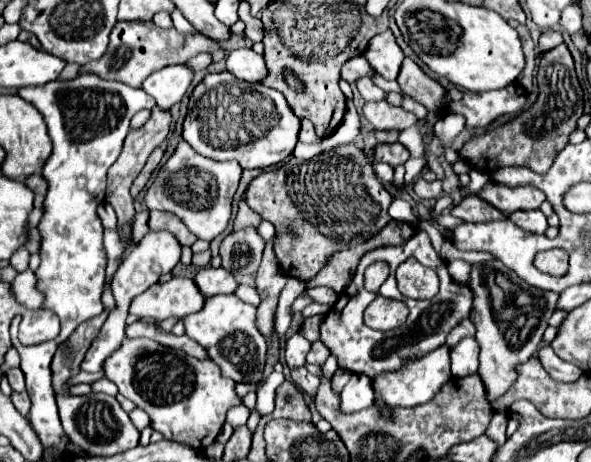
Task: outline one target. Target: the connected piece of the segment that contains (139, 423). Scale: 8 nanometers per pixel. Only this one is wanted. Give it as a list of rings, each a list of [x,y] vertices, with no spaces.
[[[135,408],[133,412],[129,412],[129,418],[137,430],[143,430],[145,426],[149,426],[149,416],[141,408]]]

